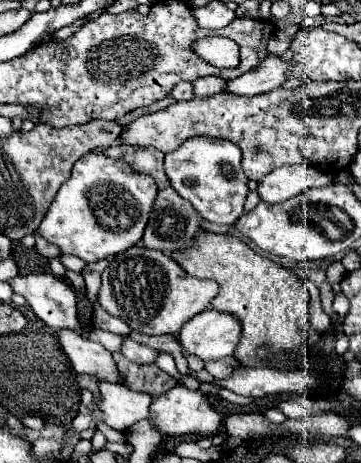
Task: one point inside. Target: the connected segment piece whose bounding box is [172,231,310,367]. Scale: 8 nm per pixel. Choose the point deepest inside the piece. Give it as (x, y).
(271, 302)

